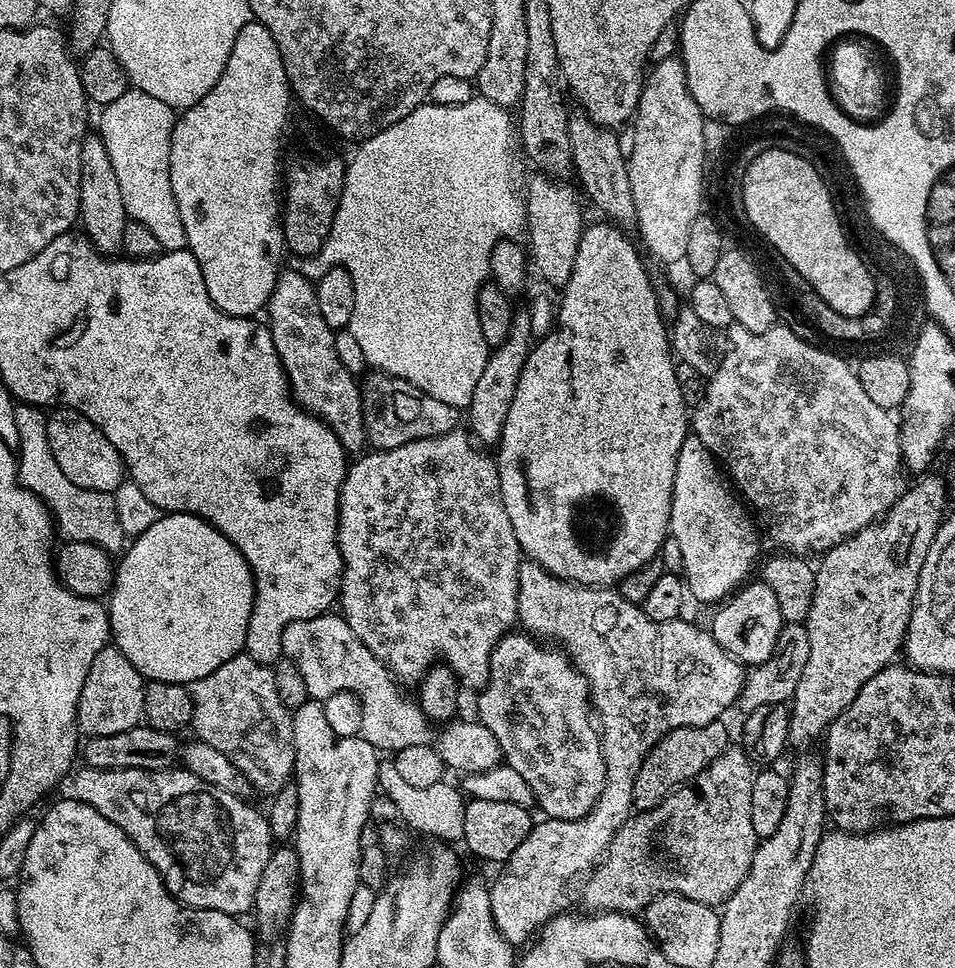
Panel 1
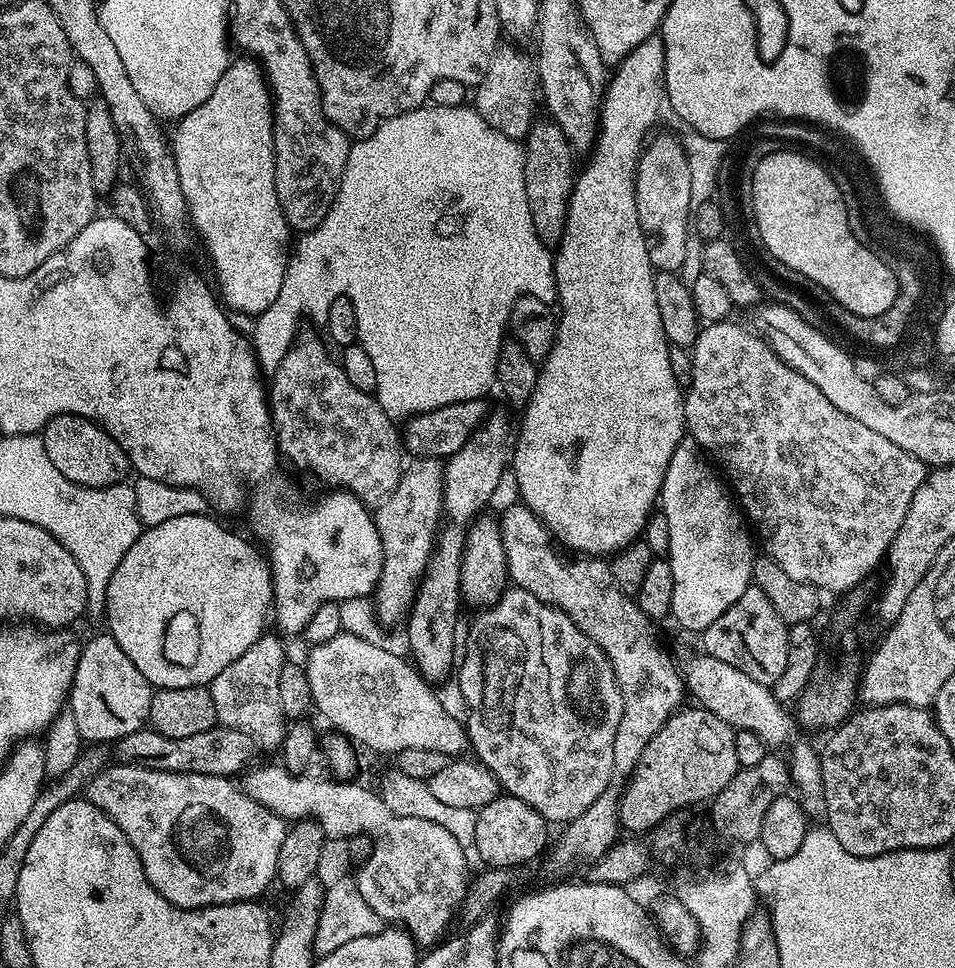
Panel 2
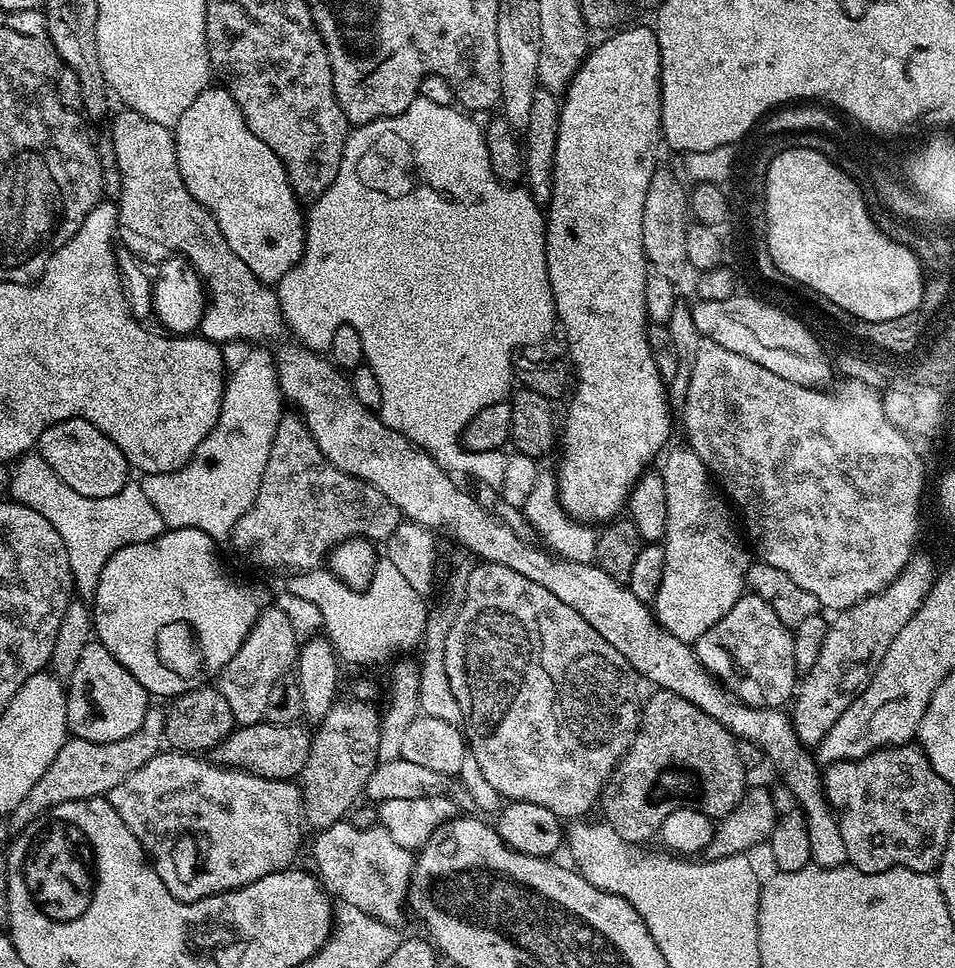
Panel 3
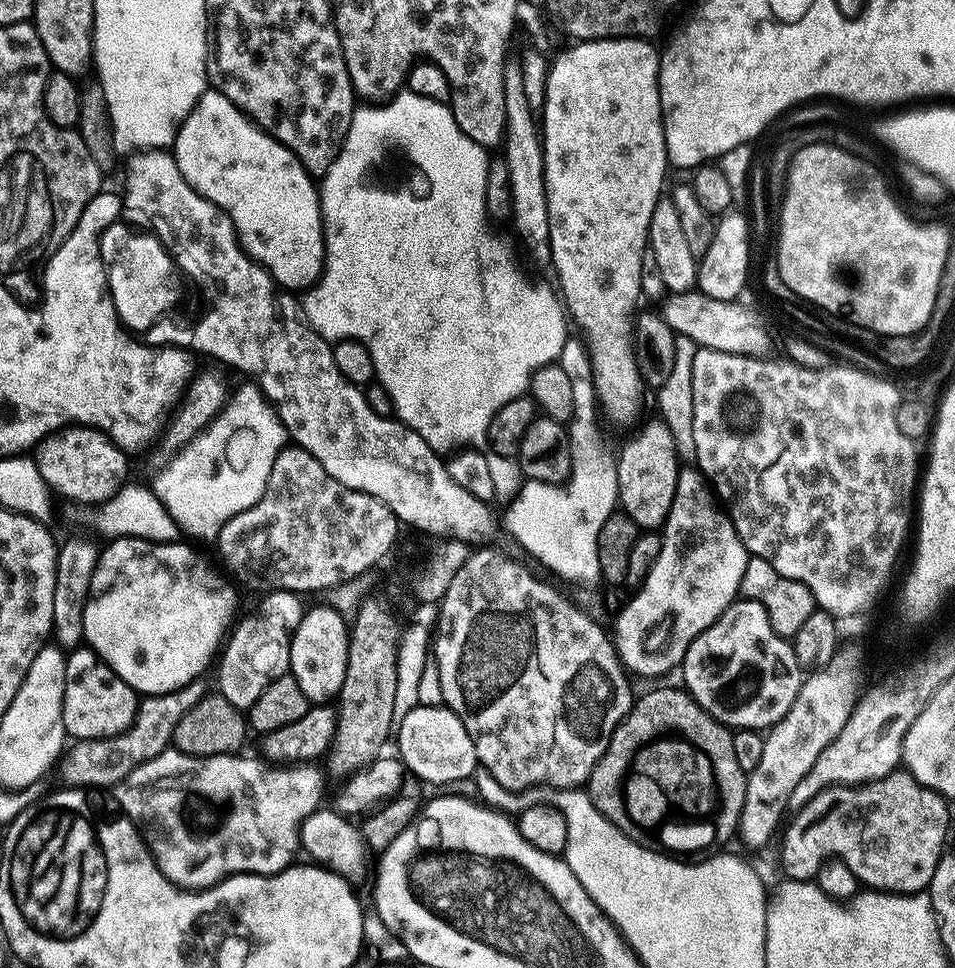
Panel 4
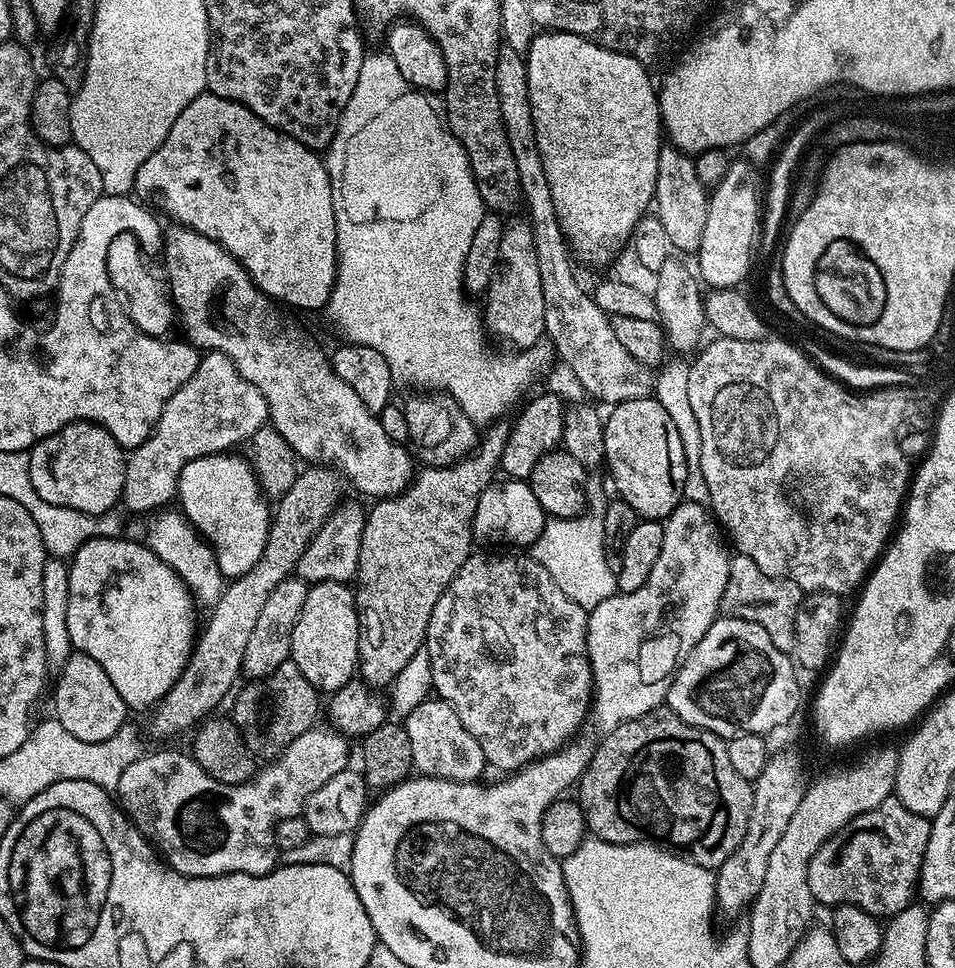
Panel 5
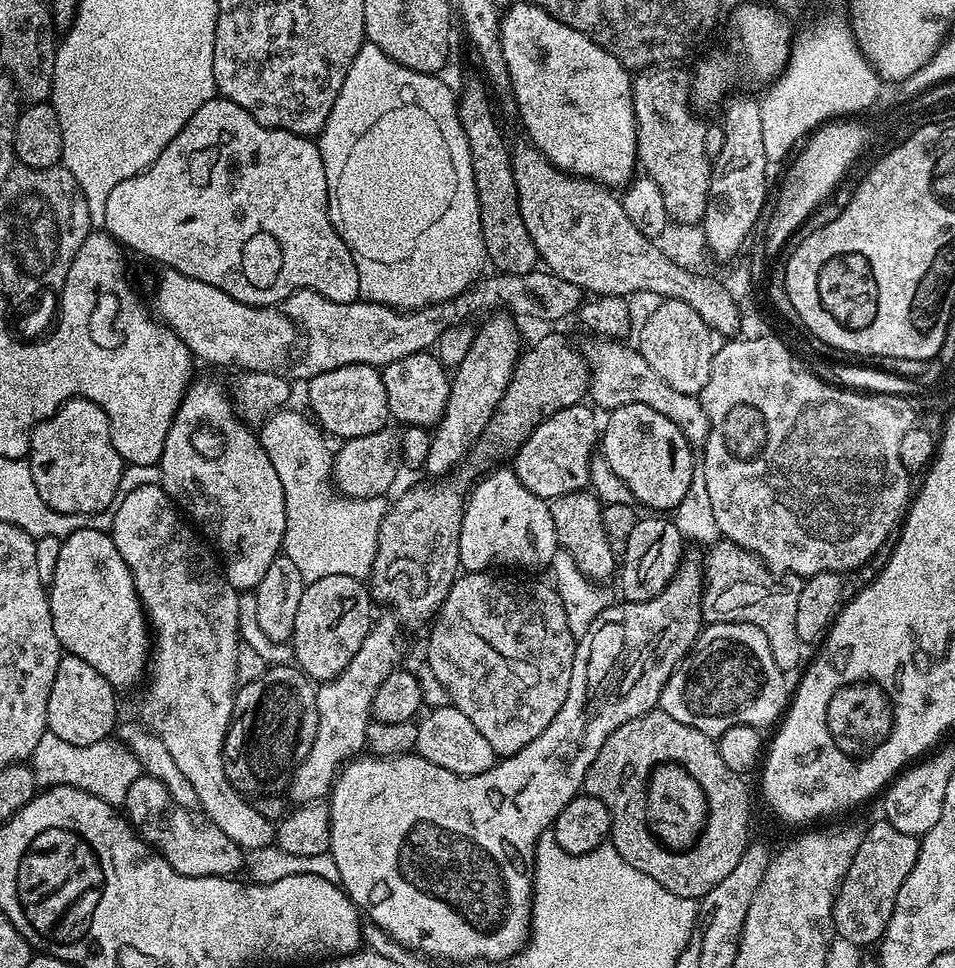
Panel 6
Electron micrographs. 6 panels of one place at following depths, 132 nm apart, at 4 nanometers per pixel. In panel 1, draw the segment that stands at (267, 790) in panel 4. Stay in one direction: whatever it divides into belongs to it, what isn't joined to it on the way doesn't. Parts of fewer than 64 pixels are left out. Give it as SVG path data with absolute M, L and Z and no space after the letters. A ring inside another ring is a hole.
M80 766L71 773L72 780L71 795L75 799L81 800L86 806L94 806L102 818L110 818L114 826L118 826L125 834L131 838L132 844L138 846L138 850L145 858L149 860L158 870L158 874L164 879L164 885L168 887L168 892L174 899L190 908L209 908L218 910L222 914L243 917L243 912L251 913L256 902L256 891L258 890L258 881L262 879L262 869L266 867L266 862L270 858L274 841L270 834L268 817L263 811L251 808L248 804L243 804L241 797L234 793L227 792L225 789L213 788L196 777L192 772L185 770L165 770L163 772L151 772L150 770L94 770L87 766Z

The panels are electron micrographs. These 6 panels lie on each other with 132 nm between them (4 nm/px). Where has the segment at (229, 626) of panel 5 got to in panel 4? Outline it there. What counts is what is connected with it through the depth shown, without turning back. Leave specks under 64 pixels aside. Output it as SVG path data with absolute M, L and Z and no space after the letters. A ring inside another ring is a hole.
M207 679L191 680L173 692L161 696L143 697L136 705L136 717L131 728L127 728L117 736L107 736L101 740L82 740L71 745L62 760L62 772L65 785L73 788L87 788L89 790L108 790L120 783L130 770L142 766L142 762L150 762L158 754L162 754L172 744L172 735L182 722L186 710L209 695Z

